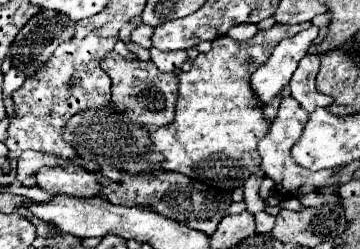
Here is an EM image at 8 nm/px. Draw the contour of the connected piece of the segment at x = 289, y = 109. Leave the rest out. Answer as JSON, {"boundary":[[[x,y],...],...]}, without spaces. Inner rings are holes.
{"boundary":[[[292,95],[282,97],[278,117],[272,121],[266,137],[258,141],[258,153],[262,157],[260,169],[264,171],[266,177],[270,177],[274,181],[280,197],[298,197],[298,195],[308,195],[308,193],[336,193],[340,189],[340,185],[328,183],[334,177],[336,169],[310,171],[310,169],[304,169],[302,165],[296,165],[290,157],[290,149],[298,141],[298,137],[302,135],[304,125],[308,123],[308,117],[310,117],[310,113],[304,113],[304,109],[300,109],[300,105],[296,103],[296,99],[292,99]]]}

